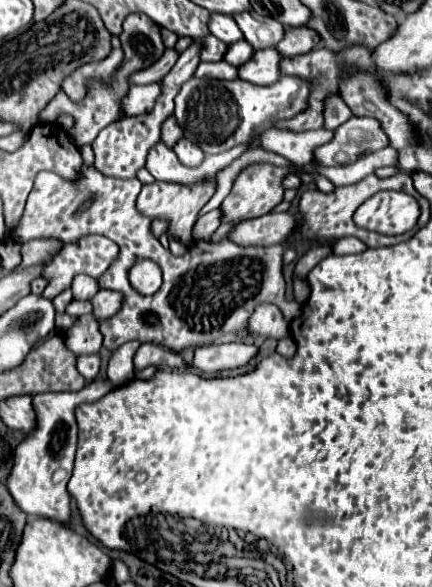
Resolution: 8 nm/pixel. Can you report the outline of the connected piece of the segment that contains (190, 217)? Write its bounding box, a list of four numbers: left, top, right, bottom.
[136,181,216,245]

